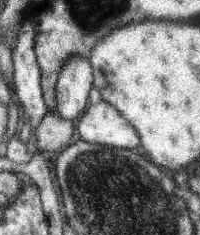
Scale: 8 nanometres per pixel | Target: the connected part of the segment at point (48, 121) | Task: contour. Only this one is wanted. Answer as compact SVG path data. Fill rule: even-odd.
M55 109L46 113L32 132L23 132L25 135L35 136L36 151L53 151L59 153L69 146L73 125L71 120L60 117Z

